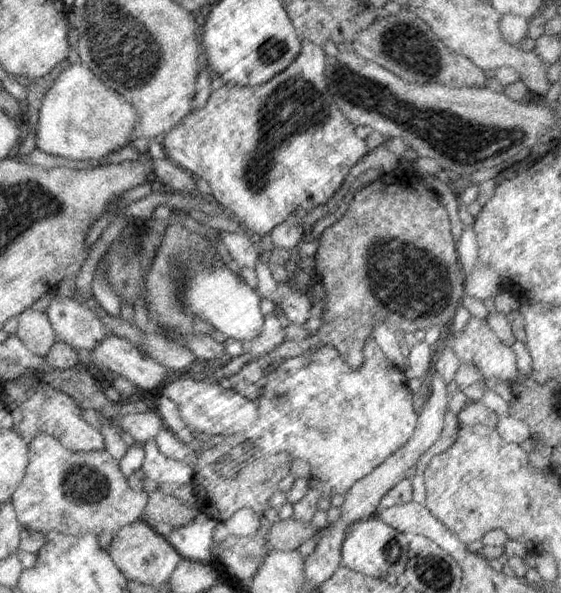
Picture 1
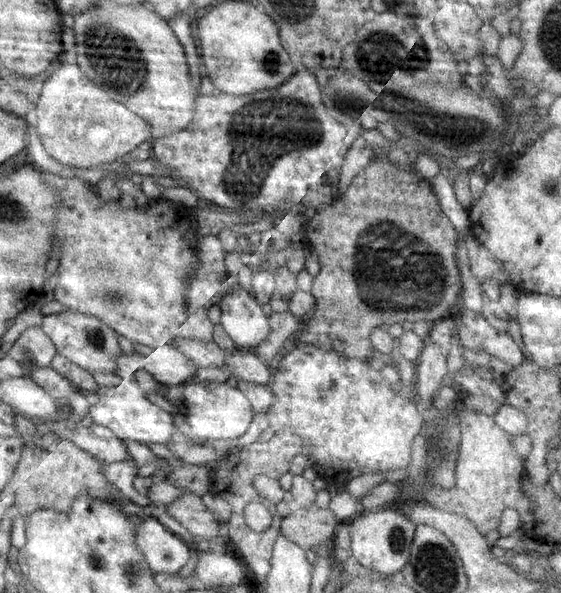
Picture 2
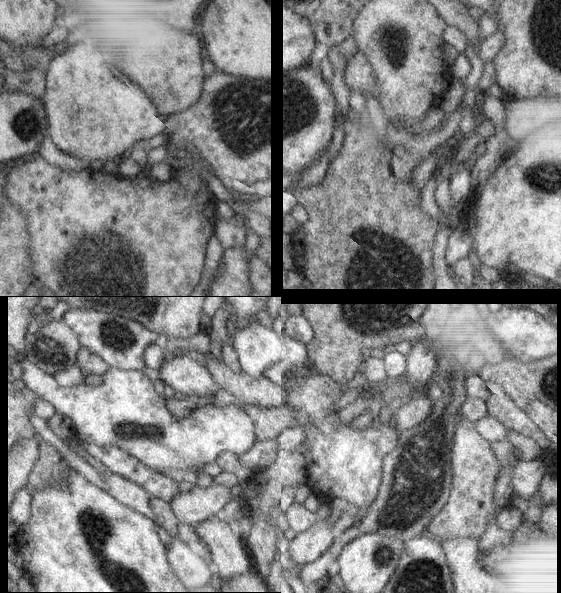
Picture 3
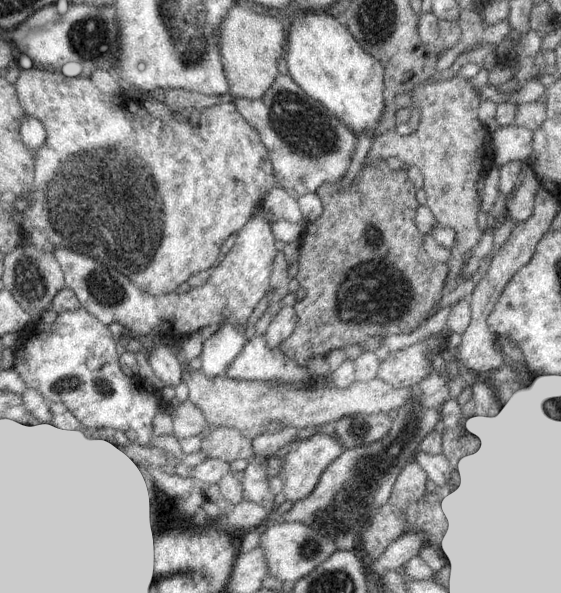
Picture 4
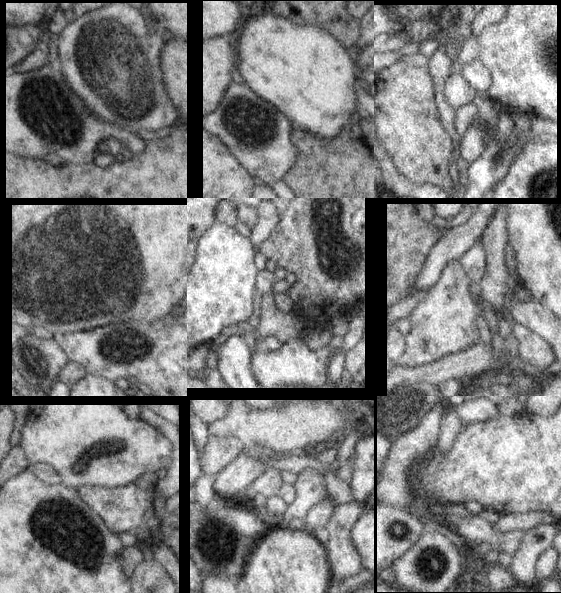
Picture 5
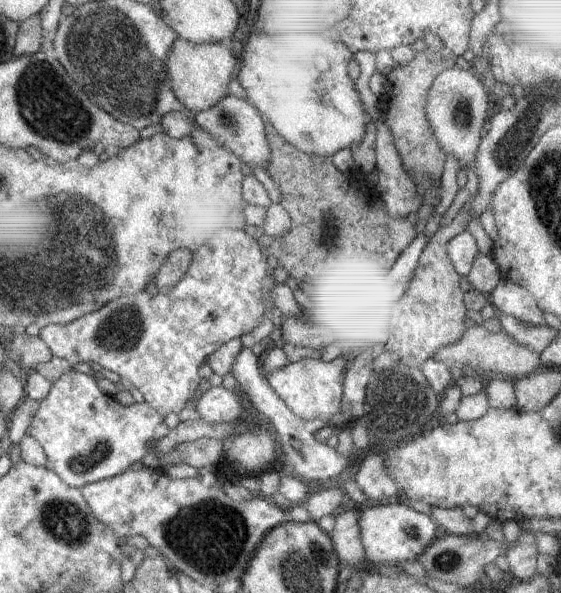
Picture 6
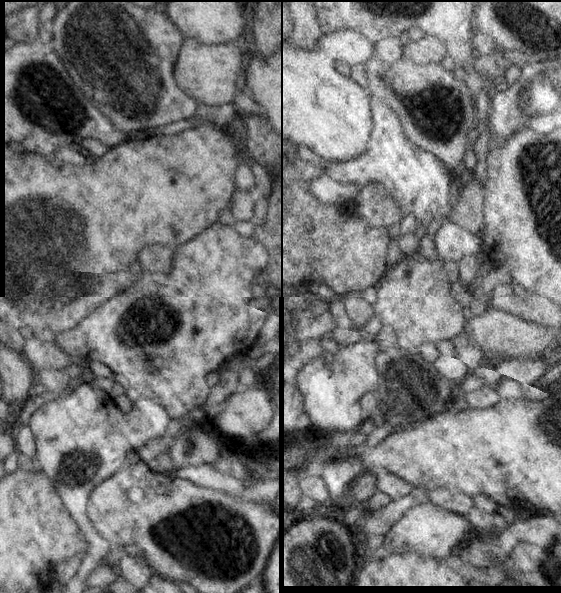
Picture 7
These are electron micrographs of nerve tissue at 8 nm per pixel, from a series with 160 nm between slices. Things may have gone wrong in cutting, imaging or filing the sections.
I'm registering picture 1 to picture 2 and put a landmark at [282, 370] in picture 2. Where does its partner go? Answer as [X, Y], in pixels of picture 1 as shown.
[281, 379]

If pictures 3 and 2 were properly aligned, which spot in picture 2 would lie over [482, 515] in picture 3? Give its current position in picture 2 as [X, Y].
[484, 503]

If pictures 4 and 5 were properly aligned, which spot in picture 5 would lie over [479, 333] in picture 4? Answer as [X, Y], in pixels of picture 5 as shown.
[499, 285]

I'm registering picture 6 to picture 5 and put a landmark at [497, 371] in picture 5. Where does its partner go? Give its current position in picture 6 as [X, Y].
[484, 365]

